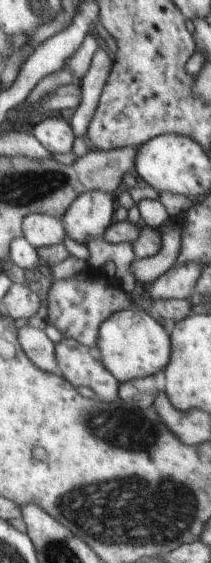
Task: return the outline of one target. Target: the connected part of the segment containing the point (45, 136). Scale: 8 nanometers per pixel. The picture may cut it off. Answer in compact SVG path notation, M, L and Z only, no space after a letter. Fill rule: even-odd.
M48 117L34 125L33 137L52 154L66 154L72 151L75 139L72 127L66 119Z

